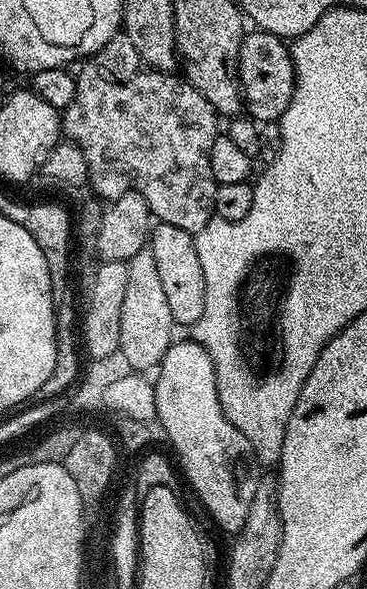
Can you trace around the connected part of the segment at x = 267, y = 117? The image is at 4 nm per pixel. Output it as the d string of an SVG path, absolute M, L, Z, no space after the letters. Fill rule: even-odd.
M262 31L251 32L244 36L239 52L239 85L243 88L245 109L256 122L278 121L285 115L295 90L291 51L284 38Z

